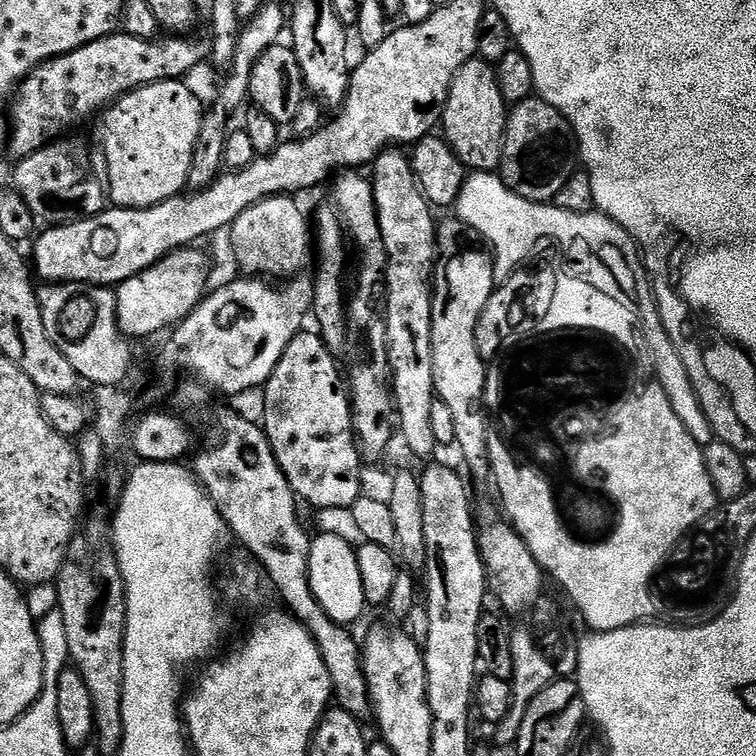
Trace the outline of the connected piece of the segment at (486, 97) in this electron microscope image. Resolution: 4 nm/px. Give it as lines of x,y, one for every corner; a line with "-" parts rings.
481,58
466,61
454,74
450,94
444,103
442,135
465,169
472,172
495,173
504,153
504,131
510,108
499,89
496,71
491,63

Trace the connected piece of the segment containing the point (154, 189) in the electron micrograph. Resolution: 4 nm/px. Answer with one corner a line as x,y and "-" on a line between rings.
160,80
156,84
147,84
141,88
136,88
132,92
126,93
120,97
111,106
103,109
99,113
96,124
96,140
100,143
100,152
104,155
104,168
108,171
108,180
106,176
106,196
109,201
117,208
149,208
155,204
161,204
163,200
169,200
172,196
181,195
188,184
188,175
190,174
190,162
194,154
194,146
198,142
198,130
204,121
205,109
200,108
200,100
184,85
180,80

